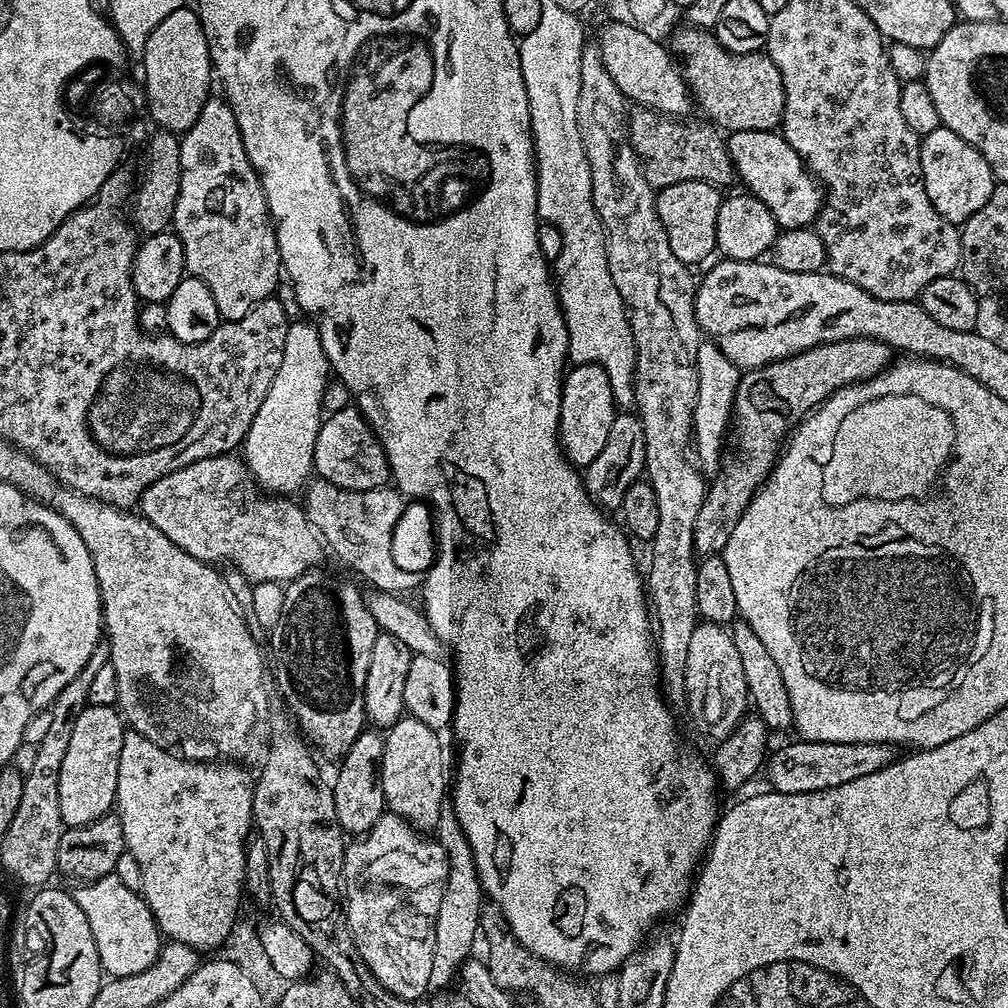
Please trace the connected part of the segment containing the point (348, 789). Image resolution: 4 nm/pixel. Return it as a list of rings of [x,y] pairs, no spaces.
[[[380,730],[360,732],[358,738],[354,738],[354,746],[350,746],[348,753],[339,761],[340,769],[336,772],[336,780],[331,781],[334,810],[338,814],[338,822],[345,833],[356,838],[369,832],[374,822],[378,822],[378,818],[386,812],[380,785],[380,763],[384,753],[384,738],[385,733]]]

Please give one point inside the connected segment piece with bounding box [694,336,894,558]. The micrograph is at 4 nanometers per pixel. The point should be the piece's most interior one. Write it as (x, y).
(771, 401)

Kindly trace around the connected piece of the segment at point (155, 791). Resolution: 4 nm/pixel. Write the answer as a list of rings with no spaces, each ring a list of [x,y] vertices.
[[[128,730],[124,733],[122,742],[122,754],[118,757],[118,790],[116,791],[116,802],[114,805],[114,815],[122,822],[122,834],[124,835],[124,847],[130,854],[134,854],[134,859],[138,862],[138,867],[142,869],[142,886],[140,892],[144,901],[150,906],[154,914],[156,924],[161,933],[169,941],[176,941],[186,947],[195,950],[202,948],[219,949],[231,934],[232,927],[237,922],[240,912],[240,899],[245,899],[246,889],[244,887],[244,875],[246,874],[246,850],[250,833],[254,828],[252,818],[252,789],[254,787],[253,777],[248,777],[247,767],[236,762],[205,762],[203,760],[183,760],[181,756],[175,756],[172,752],[164,748],[154,746],[150,738],[142,734]]]

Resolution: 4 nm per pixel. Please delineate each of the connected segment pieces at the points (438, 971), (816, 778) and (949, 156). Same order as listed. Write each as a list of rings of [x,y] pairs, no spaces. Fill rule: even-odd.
[[[445,798],[439,811],[439,822],[434,834],[439,844],[447,851],[448,874],[442,906],[436,919],[433,969],[430,970],[429,989],[440,992],[455,979],[460,965],[471,955],[471,948],[480,932],[480,916],[484,907],[483,888],[477,876],[473,850],[465,832],[458,824],[451,799]]]
[[[796,738],[793,744],[784,744],[773,751],[766,760],[766,776],[773,789],[782,794],[806,794],[818,790],[830,790],[845,782],[854,782],[874,770],[890,766],[898,758],[898,748],[894,744],[882,742],[814,742]]]
[[[946,127],[930,130],[920,141],[920,157],[922,158],[922,174],[926,194],[930,202],[934,202],[934,210],[942,214],[952,224],[963,226],[982,206],[986,206],[986,198],[996,189],[998,183],[992,175],[990,166],[966,138],[958,138],[954,130]]]

